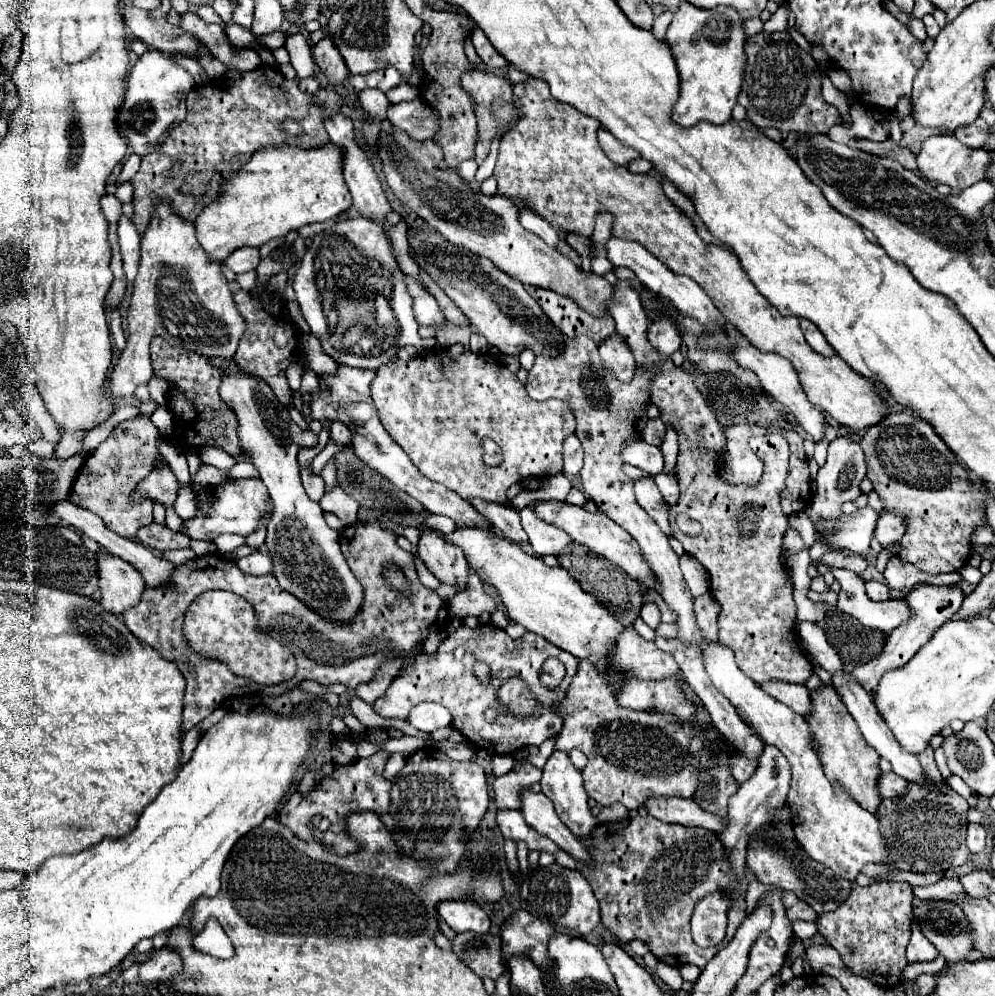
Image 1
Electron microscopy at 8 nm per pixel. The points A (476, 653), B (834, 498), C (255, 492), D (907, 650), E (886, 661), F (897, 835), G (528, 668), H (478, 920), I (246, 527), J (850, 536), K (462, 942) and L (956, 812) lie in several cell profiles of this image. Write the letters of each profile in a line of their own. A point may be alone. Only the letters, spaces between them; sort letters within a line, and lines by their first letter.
A G
B
C I
D E
F L
H
J
K

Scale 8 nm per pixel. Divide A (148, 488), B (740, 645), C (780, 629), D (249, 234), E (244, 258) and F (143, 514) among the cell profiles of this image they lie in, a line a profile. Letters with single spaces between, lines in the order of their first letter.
A
B C
D
E
F

